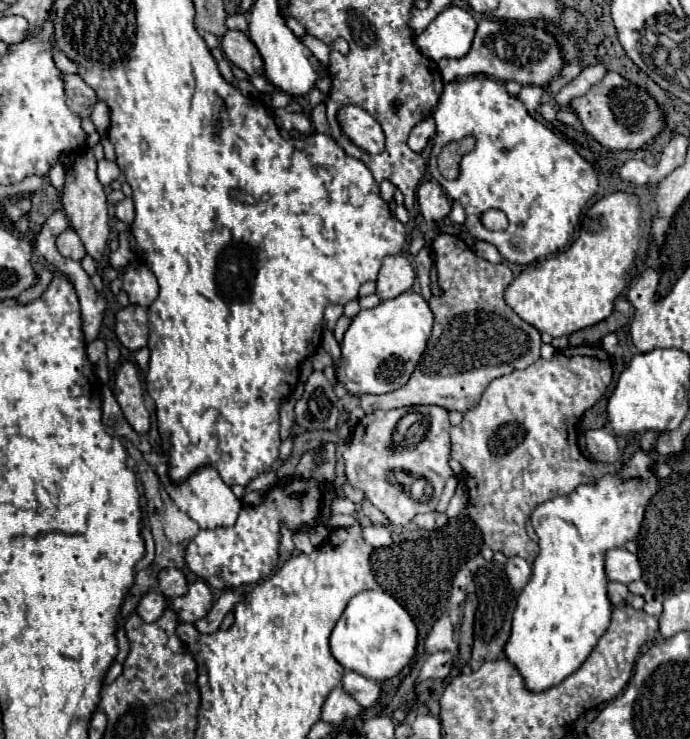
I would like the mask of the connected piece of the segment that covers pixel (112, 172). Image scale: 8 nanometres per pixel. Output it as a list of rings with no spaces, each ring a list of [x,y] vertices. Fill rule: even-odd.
[[[104,158],[97,163],[97,177],[102,185],[110,185],[118,178],[120,173],[120,168],[114,161],[108,161]]]

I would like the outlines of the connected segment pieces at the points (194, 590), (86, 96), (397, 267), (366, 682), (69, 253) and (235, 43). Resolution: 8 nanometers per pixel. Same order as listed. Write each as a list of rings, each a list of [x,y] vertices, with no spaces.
[[[192,581],[188,585],[188,593],[176,597],[172,601],[174,611],[182,623],[194,623],[200,617],[206,617],[208,609],[212,607],[212,591],[206,581]]]
[[[72,73],[62,75],[62,81],[64,81],[68,107],[80,117],[90,117],[96,105],[96,93],[92,93],[92,87],[88,87],[78,75],[72,75]]]
[[[406,255],[386,257],[376,279],[376,295],[380,299],[394,299],[400,293],[412,289],[414,277],[414,269]]]
[[[346,671],[342,677],[342,689],[362,707],[372,707],[380,697],[380,685],[358,673]]]
[[[66,229],[58,239],[56,239],[56,245],[58,245],[58,251],[64,255],[64,257],[70,257],[74,261],[80,261],[84,255],[86,255],[86,249],[80,241],[80,237],[76,235],[74,229]]]
[[[228,29],[222,37],[222,43],[220,43],[226,59],[244,69],[248,75],[254,75],[254,73],[260,73],[262,71],[262,57],[256,49],[256,45],[248,39],[248,35],[244,35],[242,31],[232,31]]]

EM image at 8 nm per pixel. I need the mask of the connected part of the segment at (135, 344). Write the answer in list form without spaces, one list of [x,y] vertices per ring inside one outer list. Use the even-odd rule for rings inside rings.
[[[128,305],[116,315],[116,335],[118,341],[130,349],[138,351],[148,345],[148,313],[144,307]]]

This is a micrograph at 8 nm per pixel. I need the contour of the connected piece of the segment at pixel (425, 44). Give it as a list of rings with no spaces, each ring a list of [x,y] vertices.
[[[446,7],[426,29],[416,37],[420,53],[432,61],[460,59],[468,53],[476,31],[474,17],[460,7]]]

